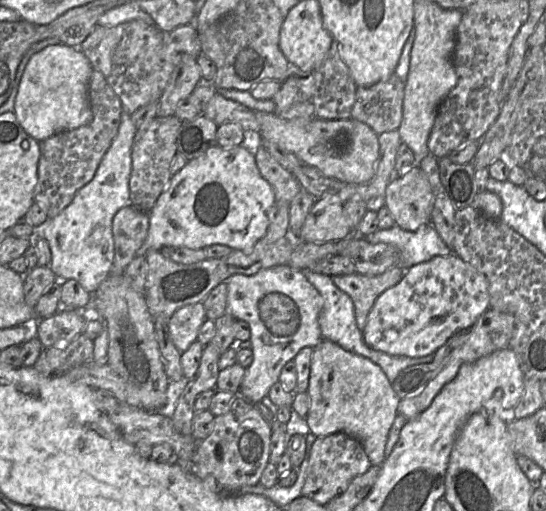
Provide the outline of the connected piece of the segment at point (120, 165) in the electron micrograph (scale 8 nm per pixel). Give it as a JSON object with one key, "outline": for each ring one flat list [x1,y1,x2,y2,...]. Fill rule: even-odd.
{"outline":[[122,108,117,136,102,158,93,179,76,193,72,202,60,214,48,218,36,228,49,244,50,267,57,279,74,279,90,294,94,294,100,283,111,274,115,257,113,218,121,208,131,205,129,182,136,131,131,115]]}

